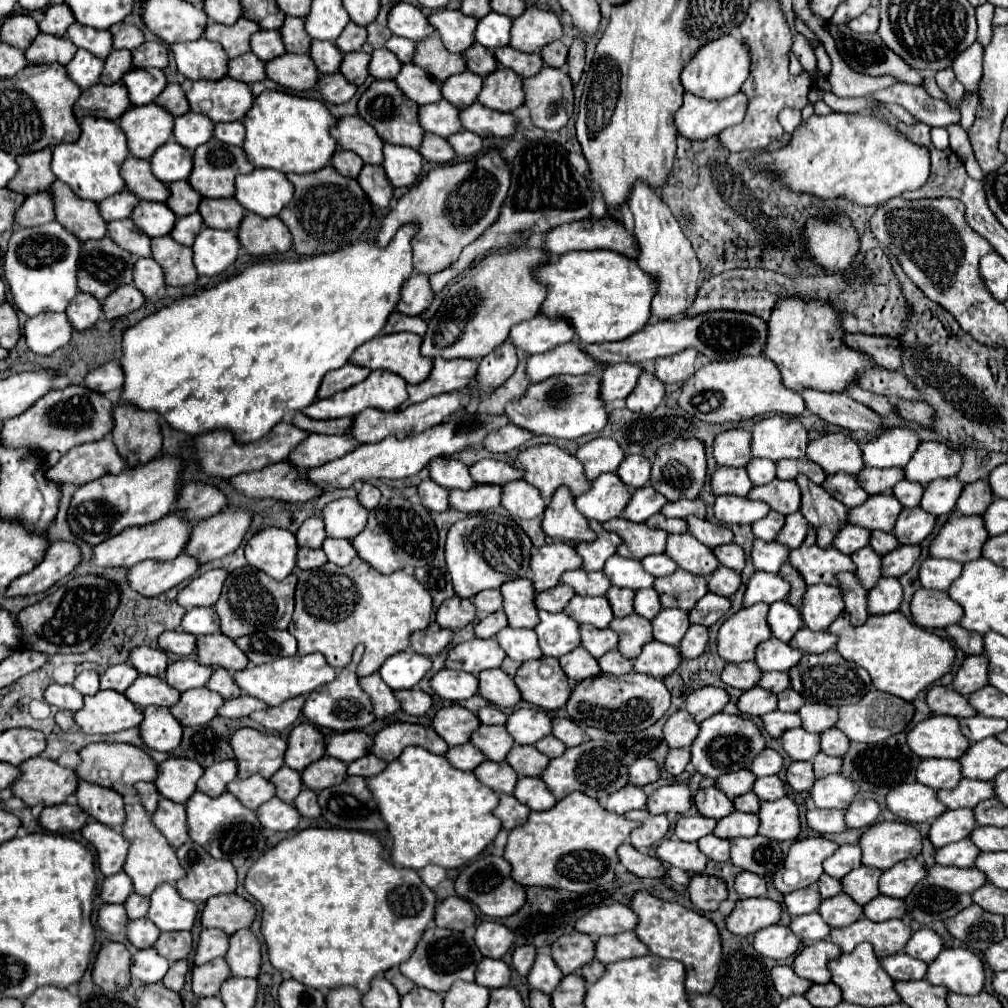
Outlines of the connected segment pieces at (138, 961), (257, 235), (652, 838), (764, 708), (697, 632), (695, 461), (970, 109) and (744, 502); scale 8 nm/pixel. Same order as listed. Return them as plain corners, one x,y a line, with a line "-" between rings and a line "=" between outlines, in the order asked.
155,948
139,950
139,952
133,956
131,974
133,974
135,978
139,978
141,982
145,982
145,984
163,980
163,976
167,974
167,970
169,970
169,960
163,958
163,956
159,956
=
247,214
239,226
239,242
243,242
243,248
249,254
261,256
261,254
283,254
291,248
291,232
283,222
273,218
263,218
257,214
=
631,810
625,814
625,818
629,820
639,820
643,822
643,826
635,828
629,836
629,842
635,846
635,848
649,848
653,846
655,842
663,840
665,834
669,832
669,820
665,814
659,814
659,816
653,816
649,810
=
753,686
751,690
745,690
737,702
741,714
749,716
763,716
767,712
777,710
777,696
761,686
=
693,624
687,630
683,642
679,644
679,650
681,650
683,658
697,658
697,656
701,656
705,652
707,644
709,644
709,632
707,632
707,628
699,626
699,624
=
679,440
671,446
661,446
657,450
653,468
651,468
651,484
659,490
667,500
681,500
681,498
697,498
707,474
707,458
705,458
705,444
701,440
=
971,92
965,94
965,102
961,102
961,106
959,106
959,110
961,110
961,122
959,124
961,124
963,130
969,130
971,122
975,120
977,102
979,102
979,98
975,94
971,94
=
717,496
715,516
725,524
753,524
767,516
771,508
765,502
741,496

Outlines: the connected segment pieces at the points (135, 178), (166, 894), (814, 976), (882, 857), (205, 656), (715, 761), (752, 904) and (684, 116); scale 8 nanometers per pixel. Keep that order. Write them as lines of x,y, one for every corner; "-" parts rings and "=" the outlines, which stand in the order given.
129,156
121,166
121,176
127,182
127,188
131,188
131,192
135,192
141,200
165,202
171,194
169,186
165,182
159,182
151,172
149,160
=
161,884
151,894
147,918
153,920
161,932
191,930
197,920
197,904
181,898
173,884
=
819,940
811,946
805,946
795,956
793,970
795,970
795,974
799,974
815,984
825,984
831,980
831,972
827,968
827,962
839,958
841,954
843,952
839,950
839,946
833,944
831,940
=
877,822
861,836
859,846
867,866
887,870
905,858
921,854
921,834
907,822
=
221,632
199,636
197,638
197,656
203,666
225,668
225,670
243,670
249,664
249,658
239,650
235,640
227,638
=
719,712
701,724
701,732
691,744
691,764
699,774
709,778
719,778
723,774
749,768
753,758
763,750
765,750
765,740
761,736
761,730
751,718
=
771,898
739,900
727,918
727,928
739,936
751,936
765,926
777,924
781,918
781,904
=
743,92
715,102
685,94
683,106
675,114
675,128
685,140
705,140
743,122
745,110
747,96

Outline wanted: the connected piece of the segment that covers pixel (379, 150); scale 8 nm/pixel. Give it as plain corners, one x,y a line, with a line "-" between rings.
361,116
339,118
337,126
331,130
339,146
351,150
363,158
365,164
383,162
383,140
377,136
375,128
369,126

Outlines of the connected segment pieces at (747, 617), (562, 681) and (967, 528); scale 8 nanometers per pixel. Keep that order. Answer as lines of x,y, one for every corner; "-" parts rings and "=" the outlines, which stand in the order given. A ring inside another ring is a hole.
755,604
751,608
739,610
723,622
717,638
717,650
725,662
739,664
755,658
759,642
773,636
767,622
767,612
767,604
=
541,658
525,662
517,674
515,684
519,686
523,700
535,706
565,706
571,694
571,686
567,682
567,674
561,670
559,660
-
541,666
551,668
551,676
541,676
=
951,516
931,542
931,556
965,564
981,558
981,548
987,538
989,534
981,516

